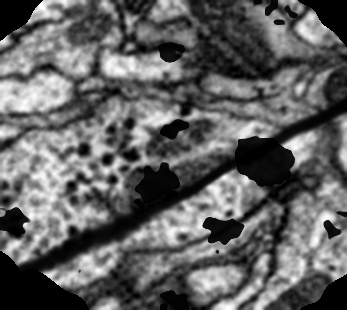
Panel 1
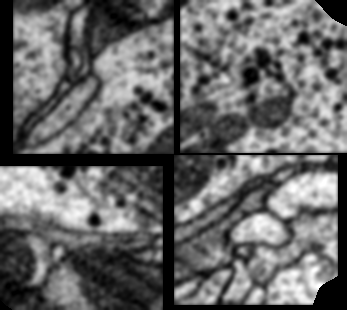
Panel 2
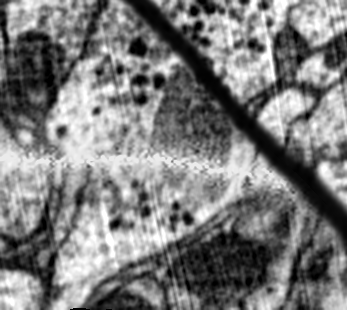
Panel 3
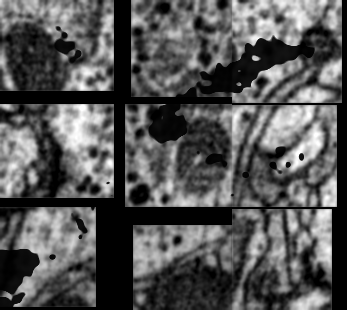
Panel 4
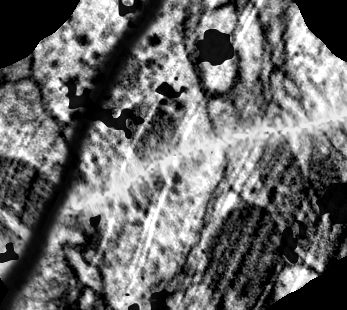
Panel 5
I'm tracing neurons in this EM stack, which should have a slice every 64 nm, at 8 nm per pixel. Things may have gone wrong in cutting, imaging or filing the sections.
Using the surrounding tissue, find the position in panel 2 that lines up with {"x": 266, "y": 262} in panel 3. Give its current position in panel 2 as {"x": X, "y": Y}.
{"x": 142, "y": 301}

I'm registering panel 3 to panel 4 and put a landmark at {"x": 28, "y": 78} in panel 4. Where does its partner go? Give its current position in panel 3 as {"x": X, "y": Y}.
{"x": 31, "y": 88}

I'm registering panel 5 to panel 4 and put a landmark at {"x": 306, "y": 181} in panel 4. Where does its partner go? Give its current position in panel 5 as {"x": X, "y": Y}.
{"x": 276, "y": 81}

